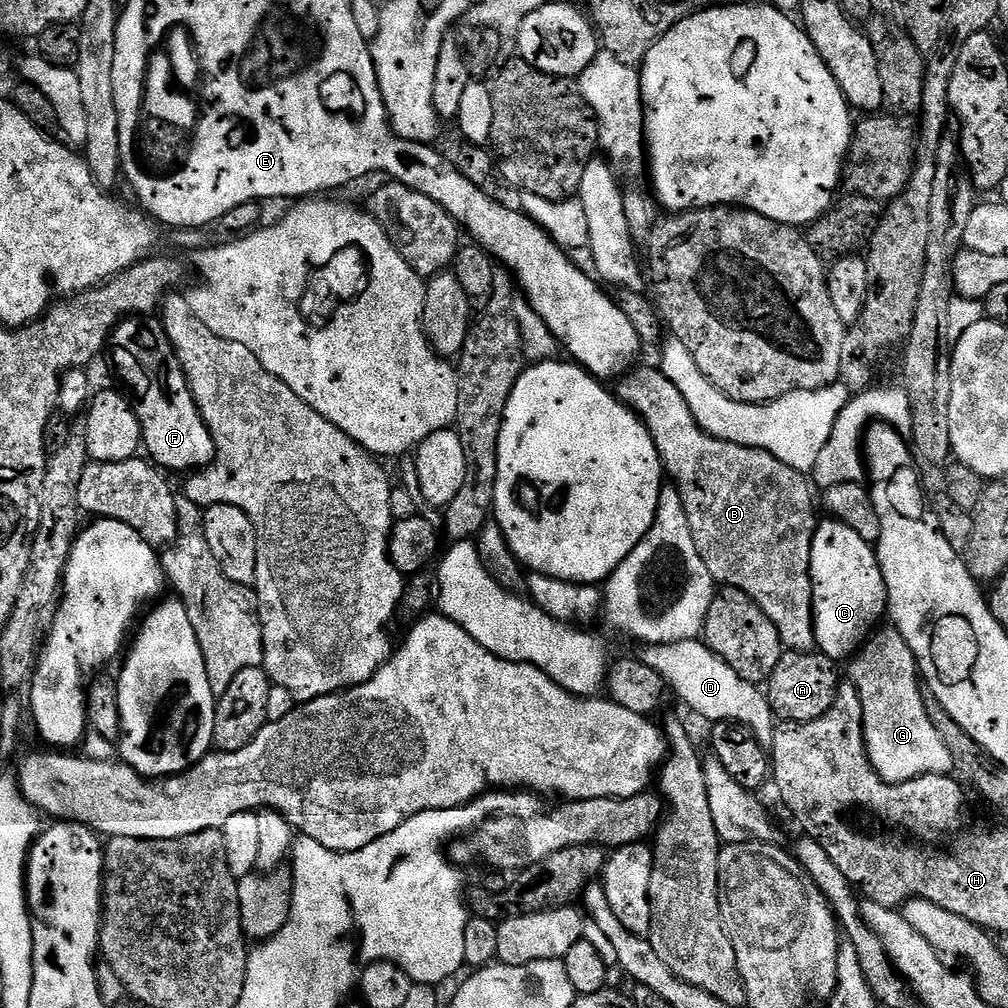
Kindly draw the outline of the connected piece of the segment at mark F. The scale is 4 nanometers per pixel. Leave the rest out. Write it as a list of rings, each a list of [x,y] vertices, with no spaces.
[[[159,319],[121,320],[112,332],[111,352],[112,364],[136,411],[142,448],[145,453],[149,452],[151,463],[169,473],[187,473],[210,464],[216,456],[212,435],[196,408],[176,351],[172,349],[170,338],[166,338],[166,330]]]

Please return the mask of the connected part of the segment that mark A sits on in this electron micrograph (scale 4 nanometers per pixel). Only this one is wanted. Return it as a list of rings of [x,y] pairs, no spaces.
[[[819,650],[785,651],[766,681],[766,695],[777,721],[805,724],[822,718],[822,714],[826,714],[826,710],[830,710],[830,706],[836,701],[836,690],[842,683],[842,677],[836,673],[836,668],[837,661],[831,660]]]

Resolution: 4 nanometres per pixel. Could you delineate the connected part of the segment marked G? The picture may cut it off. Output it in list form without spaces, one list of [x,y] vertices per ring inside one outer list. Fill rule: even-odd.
[[[895,628],[880,630],[873,631],[850,660],[850,683],[862,698],[864,741],[870,762],[888,784],[905,784],[926,774],[947,776],[953,771],[950,750],[946,750],[946,742],[926,714],[926,692],[914,654]]]

